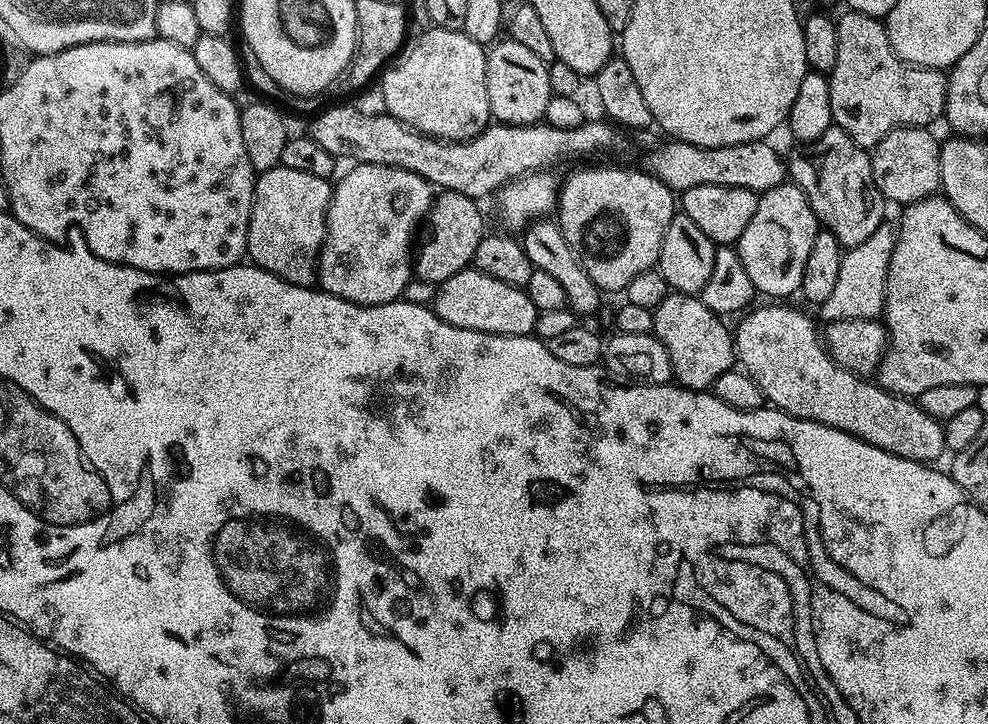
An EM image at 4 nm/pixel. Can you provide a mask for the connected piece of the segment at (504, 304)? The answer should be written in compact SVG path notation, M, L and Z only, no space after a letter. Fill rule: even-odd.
M475 266L464 268L454 274L454 278L439 284L430 307L442 322L462 330L485 332L491 336L530 336L536 331L538 313L527 291L506 286L506 282L498 282L498 278L490 278L490 274L482 274Z

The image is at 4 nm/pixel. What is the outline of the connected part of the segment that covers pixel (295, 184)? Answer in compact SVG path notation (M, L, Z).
M277 166L256 176L248 223L247 259L256 267L303 288L318 280L320 248L326 234L326 214L334 184L318 174L302 174Z

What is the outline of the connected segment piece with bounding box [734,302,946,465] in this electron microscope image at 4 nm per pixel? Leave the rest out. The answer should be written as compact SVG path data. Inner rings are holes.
M788 302L764 303L768 304L761 308L753 307L743 317L745 320L734 328L734 343L739 367L754 378L771 407L779 408L781 413L794 416L800 422L825 424L834 430L854 434L855 440L866 442L868 447L878 446L878 450L886 450L898 458L906 458L919 464L931 465L940 455L945 455L943 423L930 418L930 414L926 414L926 410L922 410L915 399L896 396L881 388L879 383L856 376L834 363L832 355L822 343L821 329L818 324L816 328L815 322L802 309L791 308L788 305L791 303Z

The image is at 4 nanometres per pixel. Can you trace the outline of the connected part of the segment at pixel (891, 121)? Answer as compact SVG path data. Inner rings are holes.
M844 10L836 20L838 62L827 73L832 123L859 148L871 150L895 128L928 128L944 116L947 75L939 68L906 64L890 46L883 19Z

